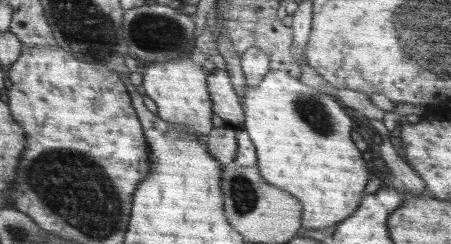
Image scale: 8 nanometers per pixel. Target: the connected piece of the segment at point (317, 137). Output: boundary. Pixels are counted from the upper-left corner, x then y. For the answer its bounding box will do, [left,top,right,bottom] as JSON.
[243,70,369,228]

